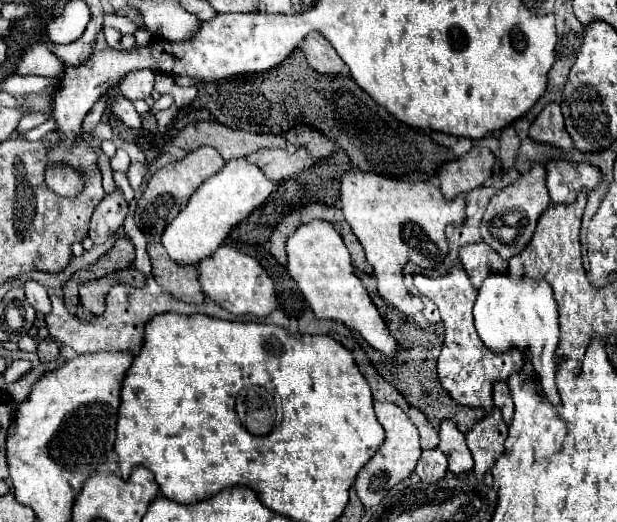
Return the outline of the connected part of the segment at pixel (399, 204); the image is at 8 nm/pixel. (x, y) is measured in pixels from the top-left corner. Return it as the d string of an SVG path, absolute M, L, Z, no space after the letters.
M351 169L341 177L341 209L351 231L365 247L367 261L375 267L379 295L405 315L423 311L421 301L407 293L403 285L403 267L415 263L421 269L435 269L445 261L449 253L445 227L465 223L465 195L447 201L433 183L395 181Z

